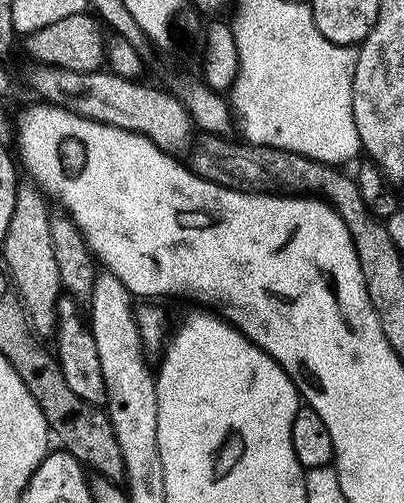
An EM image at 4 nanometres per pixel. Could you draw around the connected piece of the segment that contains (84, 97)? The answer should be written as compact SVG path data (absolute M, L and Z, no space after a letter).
M39 64L28 79L33 89L45 102L72 108L78 115L100 123L114 125L127 131L138 132L159 145L173 157L187 154L193 146L192 119L176 96L165 90L142 85L143 82L126 79L104 69L92 72L76 72L53 65Z

